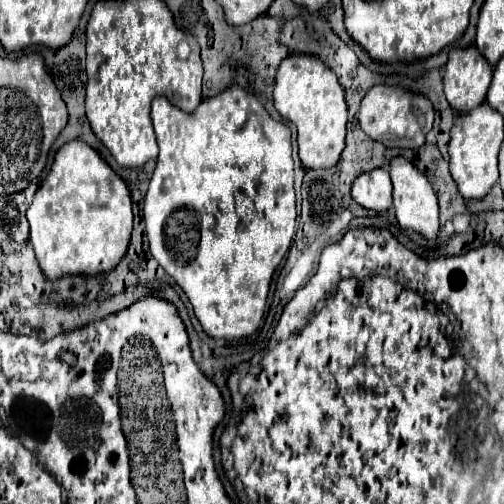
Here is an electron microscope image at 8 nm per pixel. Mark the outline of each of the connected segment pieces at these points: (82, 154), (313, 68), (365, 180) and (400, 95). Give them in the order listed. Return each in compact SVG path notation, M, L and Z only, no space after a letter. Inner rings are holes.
M82 139L68 141L54 157L48 177L28 209L30 243L48 279L60 275L94 275L114 269L124 257L132 233L132 201L128 185Z
M294 53L282 59L276 73L274 107L284 119L296 125L300 161L306 169L326 169L338 163L344 149L348 111L344 101L344 89L338 83L334 71L326 67L326 63L322 63L318 57L304 53Z
M386 169L362 173L352 183L352 199L364 209L384 211L392 205L392 183Z
M374 85L360 105L358 117L360 129L374 141L380 141L384 147L400 149L420 149L426 141L428 131L434 125L434 107L426 95L406 91L398 85Z

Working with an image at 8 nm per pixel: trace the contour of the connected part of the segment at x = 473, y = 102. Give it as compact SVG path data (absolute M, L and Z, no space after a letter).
M474 47L452 49L444 67L444 95L450 107L466 113L486 101L492 81L492 65Z

